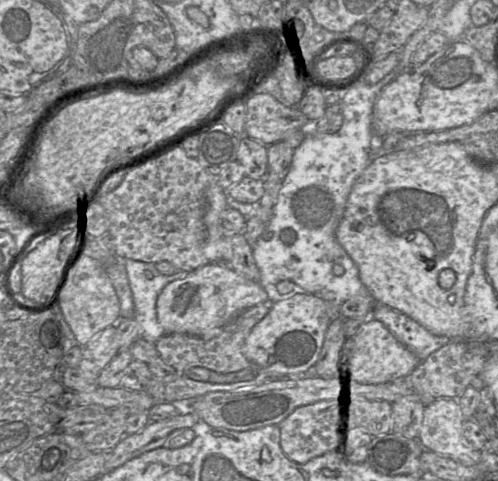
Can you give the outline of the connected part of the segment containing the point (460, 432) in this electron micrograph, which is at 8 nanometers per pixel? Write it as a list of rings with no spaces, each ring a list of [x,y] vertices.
[[[434,399],[425,408],[418,440],[424,449],[450,457],[464,465],[481,463],[480,451],[464,436],[464,420],[456,399]]]

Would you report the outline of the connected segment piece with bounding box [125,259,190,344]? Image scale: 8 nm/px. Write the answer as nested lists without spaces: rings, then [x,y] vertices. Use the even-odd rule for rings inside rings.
[[[131,259],[125,260],[125,268],[133,297],[134,318],[140,325],[140,338],[155,344],[166,335],[157,320],[158,296],[167,284],[185,278],[190,272],[163,275],[157,270],[156,263]]]

